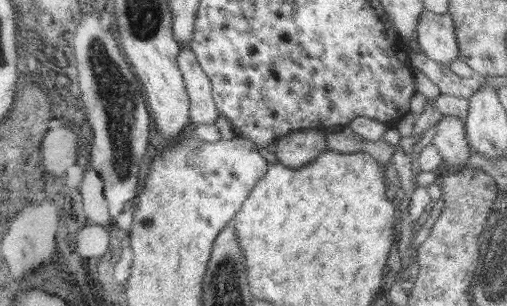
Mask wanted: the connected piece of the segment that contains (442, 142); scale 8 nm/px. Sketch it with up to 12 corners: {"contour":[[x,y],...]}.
{"contour":[[444,115],[428,140],[442,172],[459,172],[472,148],[464,122]]}

